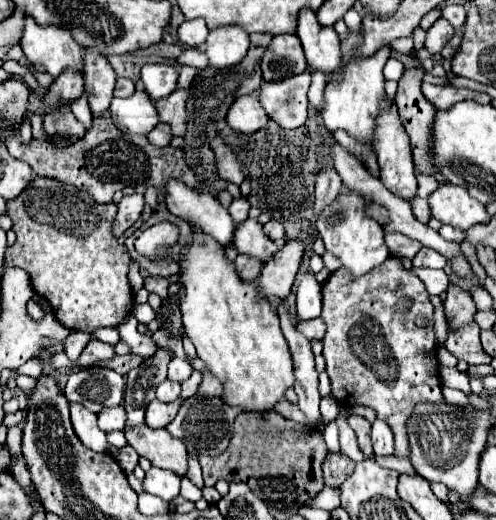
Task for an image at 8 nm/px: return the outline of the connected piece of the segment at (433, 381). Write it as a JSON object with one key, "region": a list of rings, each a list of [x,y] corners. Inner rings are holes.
{"region":[[[387,258],[379,268],[367,272],[359,278],[353,278],[347,268],[335,270],[329,280],[323,284],[323,320],[327,324],[327,334],[323,338],[325,348],[323,356],[327,360],[327,374],[331,378],[331,394],[339,400],[341,406],[369,406],[377,412],[377,418],[385,420],[395,434],[395,456],[409,456],[409,442],[405,424],[409,412],[413,412],[419,402],[441,402],[441,380],[437,380],[437,338],[433,330],[433,304],[423,282],[403,268],[397,258]],[[399,300],[411,300],[407,310],[397,310]],[[423,314],[429,318],[427,328],[415,326],[415,316]]]}

